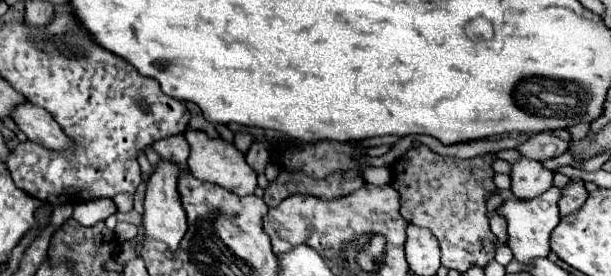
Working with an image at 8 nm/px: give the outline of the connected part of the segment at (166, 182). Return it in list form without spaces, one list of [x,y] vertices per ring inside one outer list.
[[[162,161],[158,165],[158,169],[152,173],[150,181],[148,181],[148,189],[146,189],[146,201],[144,201],[144,235],[148,239],[156,239],[168,245],[168,249],[174,253],[180,247],[182,237],[188,231],[188,221],[186,221],[186,211],[180,203],[180,195],[176,189],[178,183],[178,173],[180,167],[174,163],[166,163]]]

